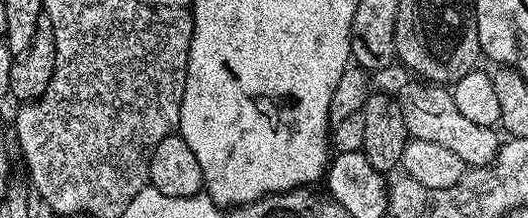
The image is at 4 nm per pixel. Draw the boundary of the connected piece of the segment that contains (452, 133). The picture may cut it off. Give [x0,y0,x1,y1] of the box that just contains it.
[397,82,500,167]

